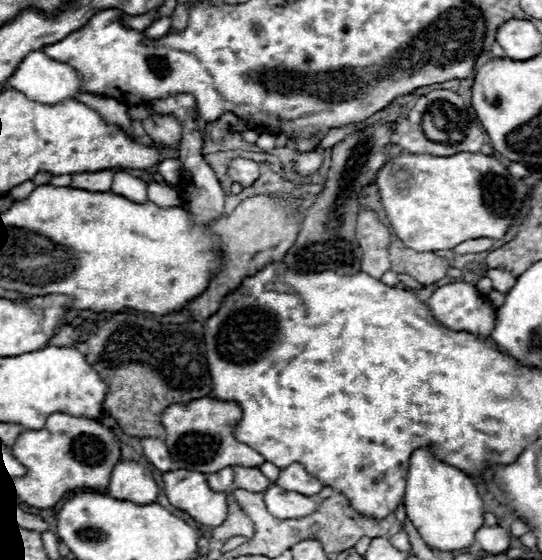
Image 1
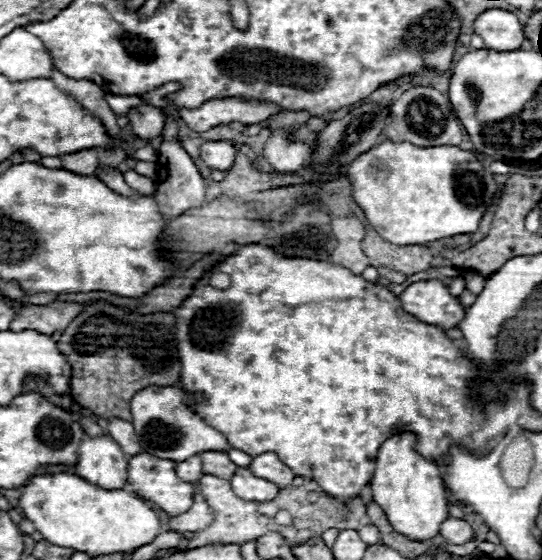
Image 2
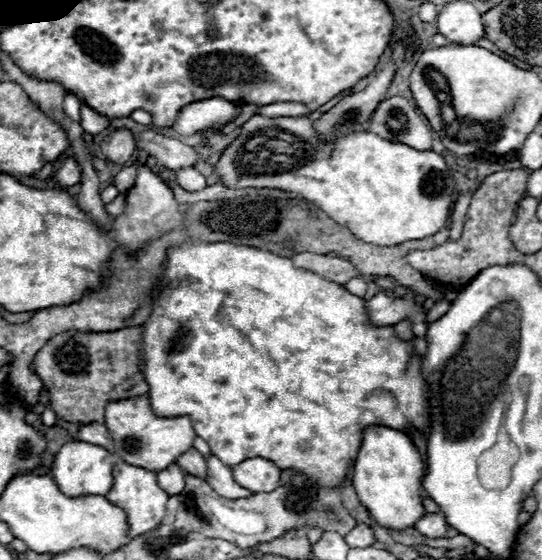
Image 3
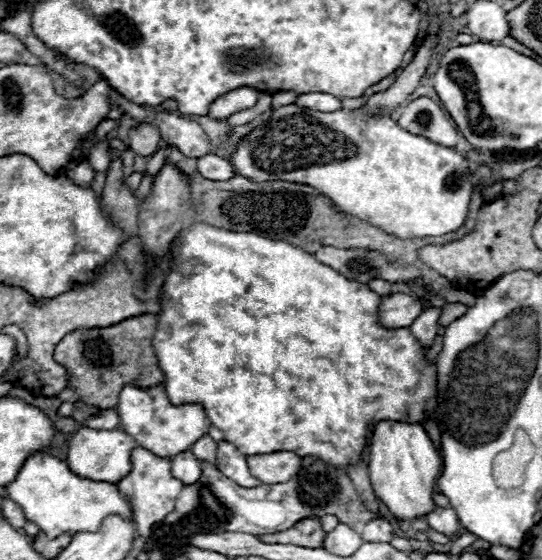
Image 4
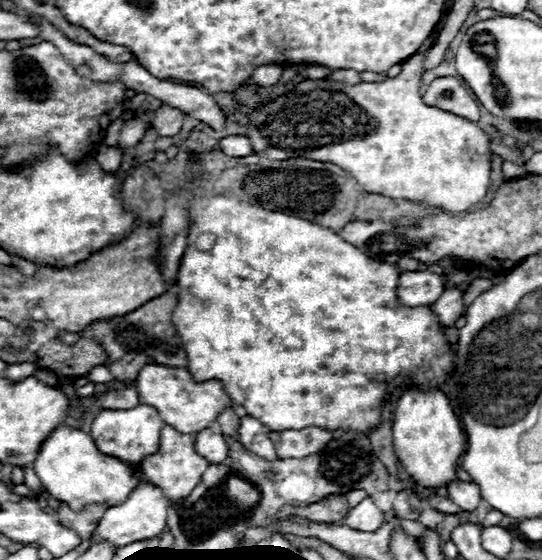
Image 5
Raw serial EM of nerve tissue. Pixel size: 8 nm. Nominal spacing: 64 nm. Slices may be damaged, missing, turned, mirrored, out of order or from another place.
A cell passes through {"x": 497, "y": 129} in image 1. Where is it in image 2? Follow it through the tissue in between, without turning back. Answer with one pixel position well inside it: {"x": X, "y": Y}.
{"x": 514, "y": 104}

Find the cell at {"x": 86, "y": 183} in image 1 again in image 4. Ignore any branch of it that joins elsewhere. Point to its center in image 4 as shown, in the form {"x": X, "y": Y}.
{"x": 100, "y": 160}

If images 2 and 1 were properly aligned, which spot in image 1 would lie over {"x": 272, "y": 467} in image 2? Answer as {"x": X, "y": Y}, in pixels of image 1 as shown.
{"x": 302, "y": 478}

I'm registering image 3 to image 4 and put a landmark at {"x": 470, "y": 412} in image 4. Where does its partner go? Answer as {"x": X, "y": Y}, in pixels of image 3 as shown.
{"x": 452, "y": 414}

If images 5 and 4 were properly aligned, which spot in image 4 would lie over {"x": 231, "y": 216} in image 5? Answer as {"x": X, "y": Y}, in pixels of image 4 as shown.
{"x": 206, "y": 238}

